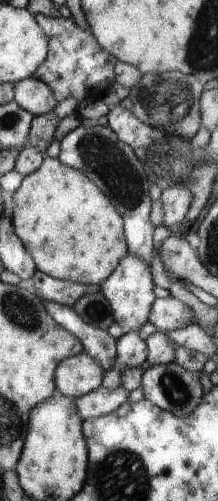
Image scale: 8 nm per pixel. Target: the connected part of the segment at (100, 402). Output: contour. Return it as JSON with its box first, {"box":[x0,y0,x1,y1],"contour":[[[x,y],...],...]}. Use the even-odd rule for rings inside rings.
{"box":[75,385,129,420],"contour":[[[102,385],[93,392],[76,398],[75,404],[84,420],[97,418],[115,412],[123,403],[126,403],[128,394],[129,391],[124,386],[110,389]]]}

